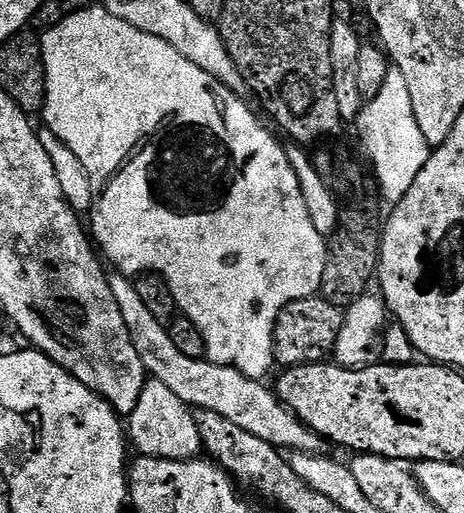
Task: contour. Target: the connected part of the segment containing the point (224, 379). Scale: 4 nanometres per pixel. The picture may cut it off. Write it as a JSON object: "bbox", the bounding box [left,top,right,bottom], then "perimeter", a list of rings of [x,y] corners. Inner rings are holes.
{"bbox":[108,271,325,453],"perimeter":[[[112,271],[108,273],[108,282],[110,291],[114,291],[114,299],[118,302],[118,311],[122,311],[126,331],[130,331],[134,351],[138,351],[138,359],[142,359],[145,374],[151,380],[166,383],[166,387],[170,387],[170,391],[174,391],[174,395],[178,395],[178,399],[185,401],[193,410],[214,411],[214,415],[230,419],[230,423],[250,431],[250,435],[258,435],[258,439],[266,439],[266,443],[275,445],[281,451],[295,447],[300,451],[318,453],[325,448],[324,438],[312,429],[307,429],[296,414],[282,404],[275,392],[269,386],[268,389],[264,386],[263,380],[247,377],[242,375],[242,371],[216,365],[207,359],[190,359],[190,355],[182,355],[182,351],[178,351],[174,344],[174,339],[170,339],[167,324],[154,319],[153,313],[138,296],[133,278]]]}

